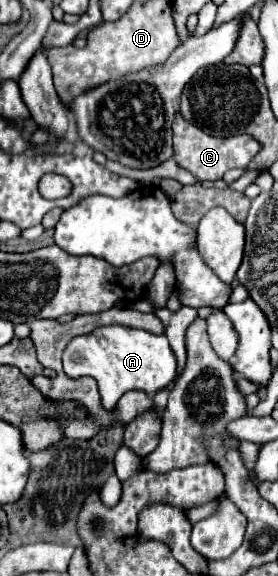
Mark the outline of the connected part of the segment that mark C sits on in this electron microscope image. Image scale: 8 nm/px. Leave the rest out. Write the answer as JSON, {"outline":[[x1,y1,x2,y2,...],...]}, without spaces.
{"outline":[[176,115,174,123,172,123,172,131,174,131,174,159,180,167,188,169,192,175,196,175,200,181,208,179,208,181,218,181,222,179,222,175,228,169,240,167,246,169,248,163,260,153,262,145,250,137,250,135,230,135,230,137,212,137,206,135,200,127,192,125,190,121,186,121,182,115]]}

